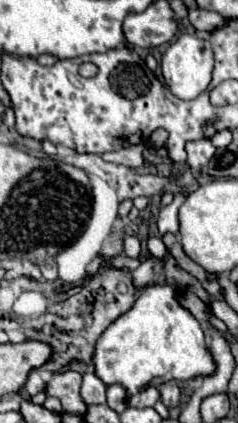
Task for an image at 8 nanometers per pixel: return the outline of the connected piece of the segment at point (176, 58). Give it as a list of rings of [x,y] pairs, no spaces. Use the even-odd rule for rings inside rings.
[[[180,34],[176,38],[176,42],[172,42],[162,55],[160,68],[162,68],[165,84],[172,90],[174,96],[178,96],[182,100],[194,100],[208,88],[208,84],[212,80],[212,68],[214,68],[212,46],[210,46],[210,42],[198,40],[196,36]]]

